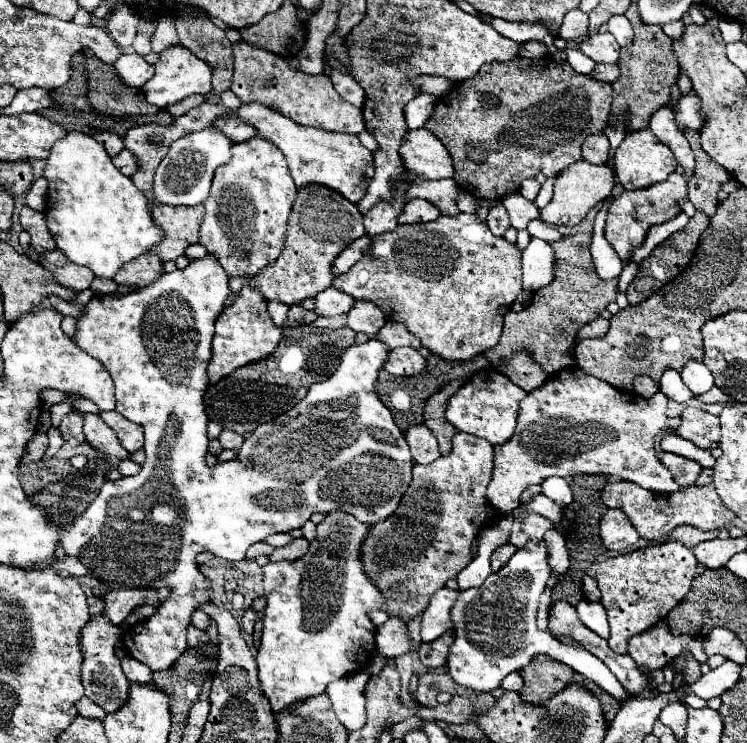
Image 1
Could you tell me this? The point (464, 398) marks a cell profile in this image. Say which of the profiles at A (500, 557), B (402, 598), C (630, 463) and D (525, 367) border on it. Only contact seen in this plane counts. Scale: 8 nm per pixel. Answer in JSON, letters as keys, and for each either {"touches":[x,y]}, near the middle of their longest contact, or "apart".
{"A":"apart","B":{"touches":[477,436]},"C":{"touches":[515,423]},"D":{"touches":[510,379]}}

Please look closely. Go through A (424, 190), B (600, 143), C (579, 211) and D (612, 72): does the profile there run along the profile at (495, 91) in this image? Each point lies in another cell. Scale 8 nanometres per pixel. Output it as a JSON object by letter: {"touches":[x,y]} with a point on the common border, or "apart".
{"A":{"touches":[457,183]},"B":{"touches":[585,139]},"C":{"touches":[568,165]},"D":{"touches":[599,79]}}

